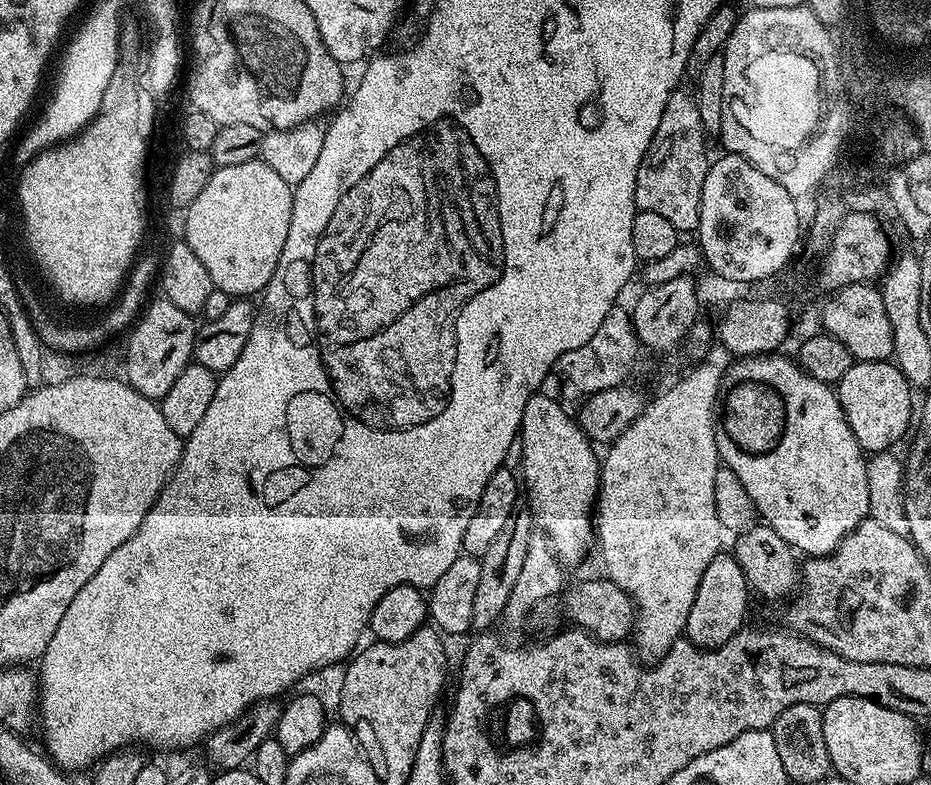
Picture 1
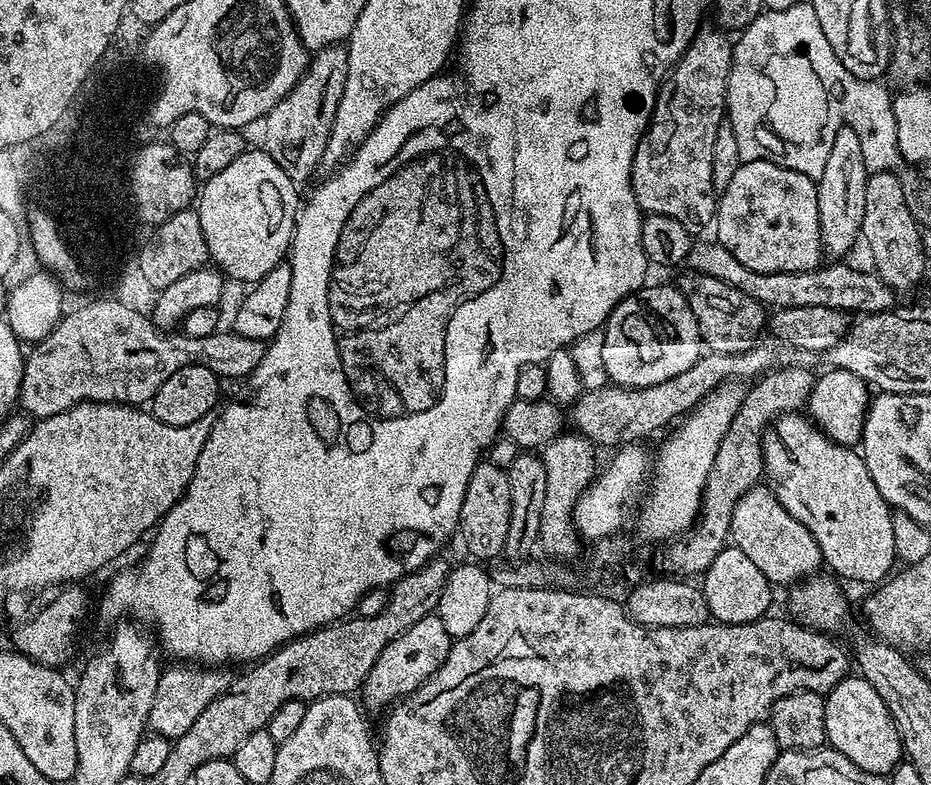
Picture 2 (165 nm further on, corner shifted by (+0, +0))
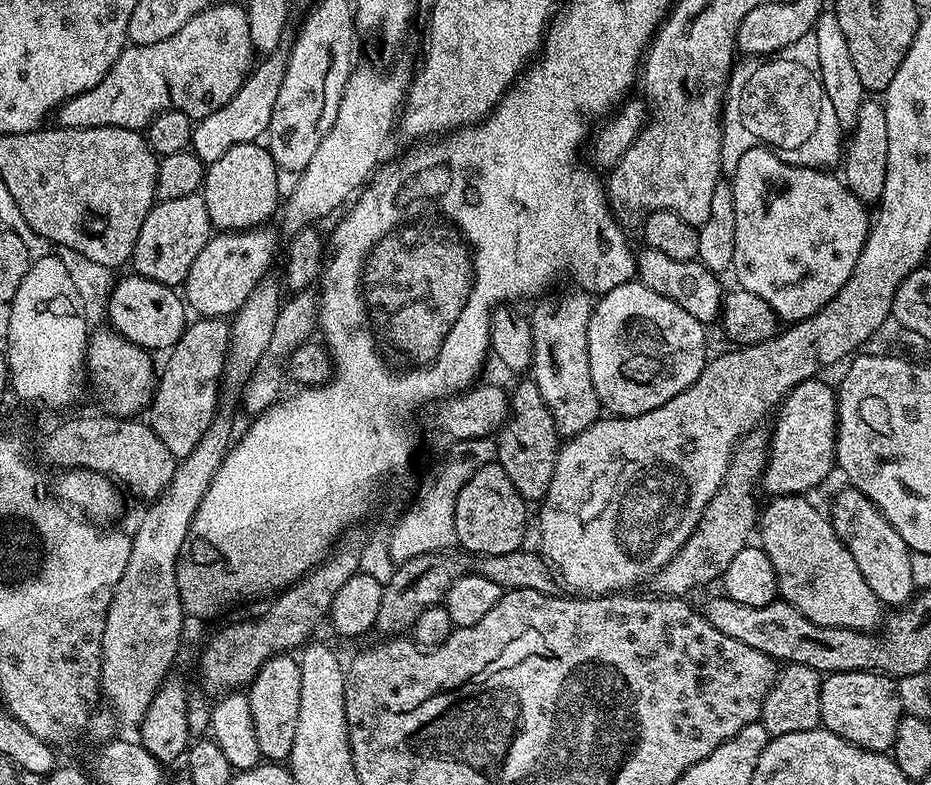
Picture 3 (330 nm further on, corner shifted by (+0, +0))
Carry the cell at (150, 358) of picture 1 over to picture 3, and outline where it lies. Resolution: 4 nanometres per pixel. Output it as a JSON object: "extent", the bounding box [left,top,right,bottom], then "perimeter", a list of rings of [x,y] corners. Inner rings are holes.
{"extent":[182,226,276,318],"perimeter":[[[261,226],[247,230],[224,230],[213,235],[211,240],[202,246],[202,254],[194,258],[194,266],[190,266],[190,274],[182,285],[182,296],[187,307],[196,311],[195,315],[200,318],[231,318],[250,298],[250,290],[258,286],[262,277],[269,275],[272,259],[276,256],[276,232],[272,226]]]}

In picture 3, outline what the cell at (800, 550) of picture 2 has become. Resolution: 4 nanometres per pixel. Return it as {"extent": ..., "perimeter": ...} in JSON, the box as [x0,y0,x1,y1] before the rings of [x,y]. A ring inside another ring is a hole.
{"extent":[757,495,884,631],"perimeter":[[[803,495],[776,496],[767,502],[766,508],[761,509],[757,519],[758,538],[760,536],[762,540],[760,547],[774,565],[777,591],[781,599],[793,605],[803,616],[820,626],[838,626],[860,631],[877,629],[884,616],[883,605],[862,578],[861,570],[855,565],[850,550],[847,550],[838,538],[831,519],[825,513],[823,515]]]}

